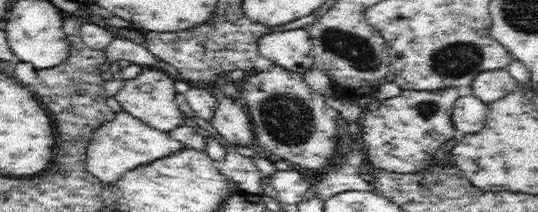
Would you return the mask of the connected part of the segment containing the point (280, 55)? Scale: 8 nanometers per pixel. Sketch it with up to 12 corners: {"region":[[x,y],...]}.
{"region":[[309,31],[270,32],[260,55],[289,71],[314,68]]}

